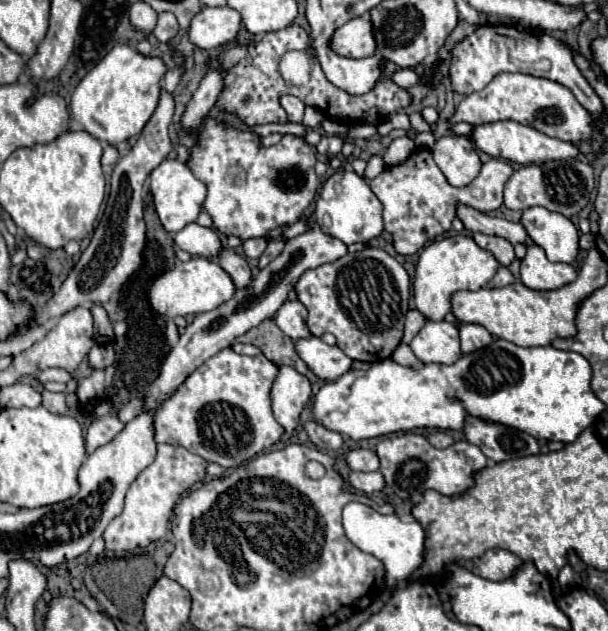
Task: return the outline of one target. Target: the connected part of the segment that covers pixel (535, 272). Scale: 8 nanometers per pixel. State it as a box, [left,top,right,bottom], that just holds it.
[520,245,576,291]

